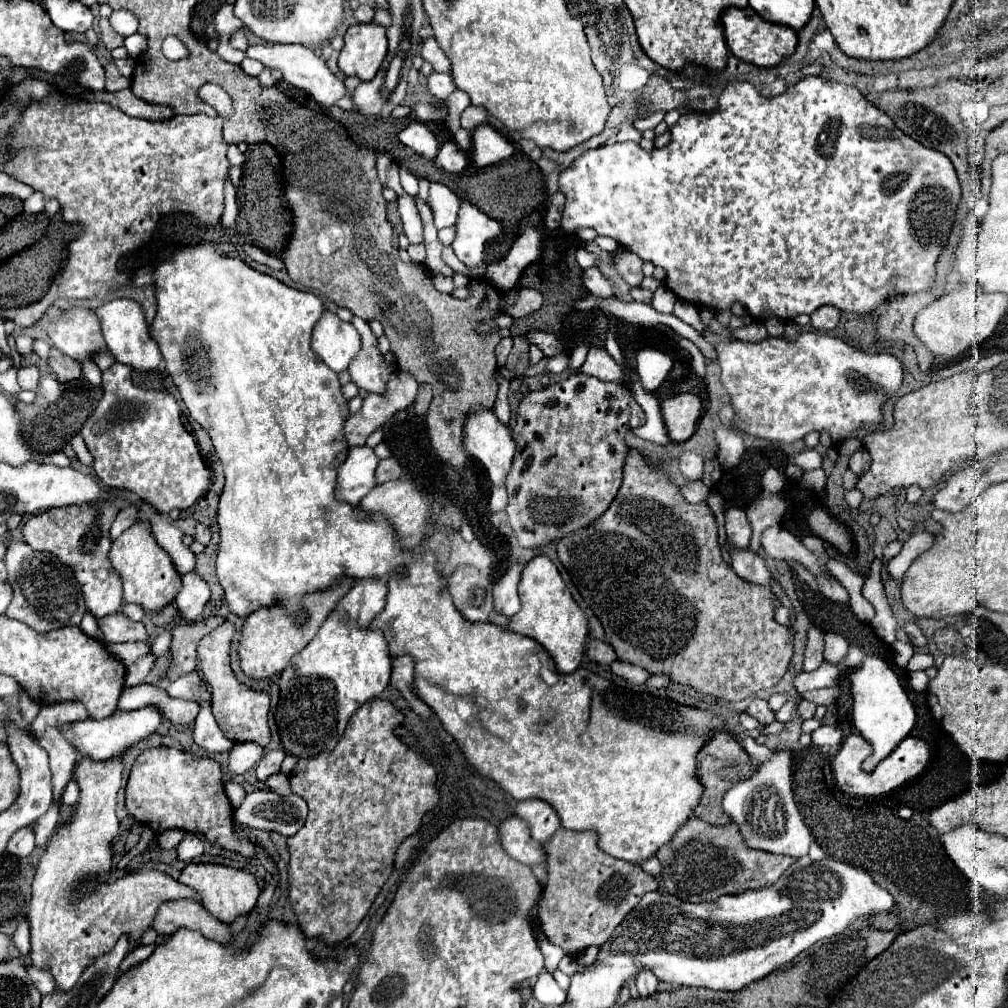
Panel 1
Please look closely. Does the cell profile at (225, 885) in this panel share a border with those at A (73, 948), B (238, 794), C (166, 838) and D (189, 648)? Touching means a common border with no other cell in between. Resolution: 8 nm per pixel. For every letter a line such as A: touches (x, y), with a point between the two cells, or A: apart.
A: touches (191, 887)
B: apart
C: apart
D: apart

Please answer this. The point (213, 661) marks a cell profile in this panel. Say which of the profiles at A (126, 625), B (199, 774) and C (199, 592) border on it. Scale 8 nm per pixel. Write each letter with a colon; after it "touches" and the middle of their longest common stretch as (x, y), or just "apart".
A: apart
B: apart
C: apart

